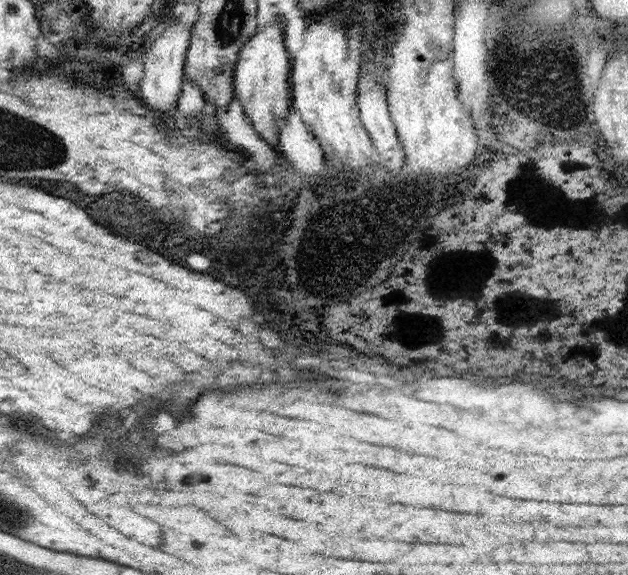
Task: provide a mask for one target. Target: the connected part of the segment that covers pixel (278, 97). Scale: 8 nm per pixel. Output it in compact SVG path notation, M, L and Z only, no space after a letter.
M273 20L271 24L265 24L255 36L249 38L249 42L241 48L239 60L233 68L233 100L239 100L243 112L249 116L251 126L255 132L259 132L259 138L277 146L279 126L277 122L283 120L291 110L291 56L285 52L283 46L283 22Z

